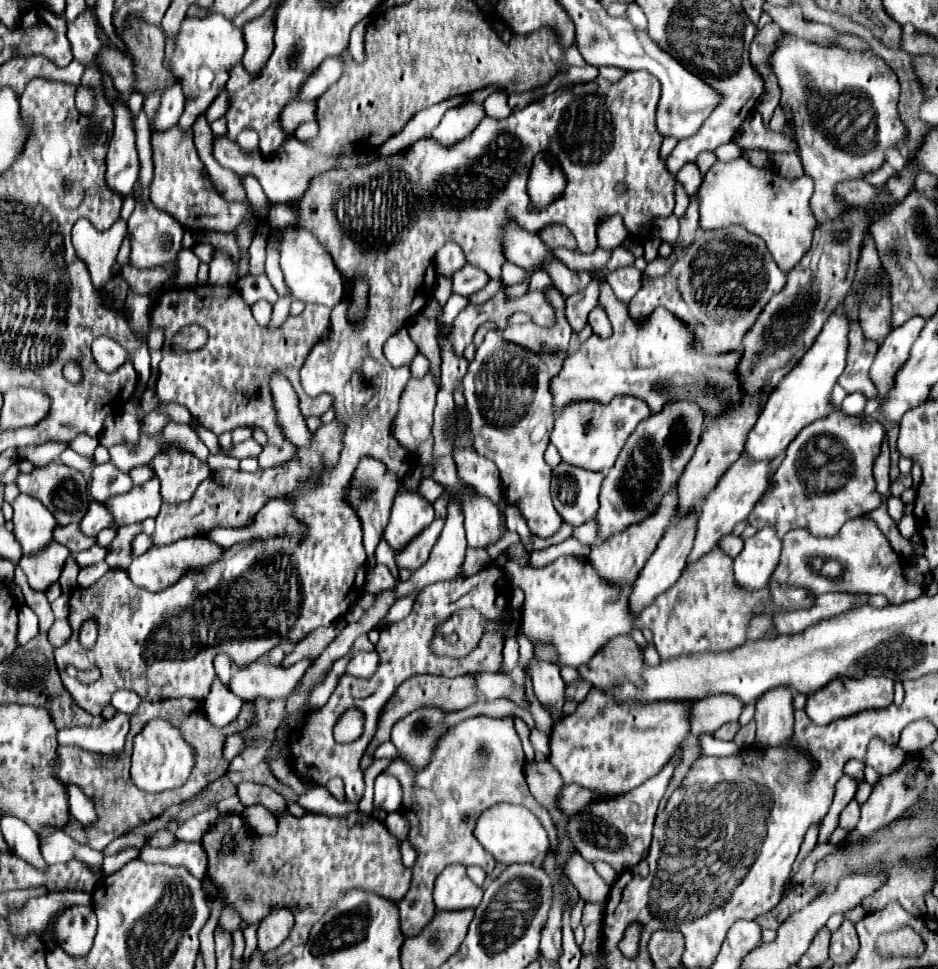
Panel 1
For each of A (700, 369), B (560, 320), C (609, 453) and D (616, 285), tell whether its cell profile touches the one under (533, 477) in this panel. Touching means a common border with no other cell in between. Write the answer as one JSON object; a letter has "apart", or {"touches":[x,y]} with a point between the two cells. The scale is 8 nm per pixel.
{"A":{"touches":[550,386]},"B":{"touches":[527,347]},"C":{"touches":[552,429]},"D":"apart"}

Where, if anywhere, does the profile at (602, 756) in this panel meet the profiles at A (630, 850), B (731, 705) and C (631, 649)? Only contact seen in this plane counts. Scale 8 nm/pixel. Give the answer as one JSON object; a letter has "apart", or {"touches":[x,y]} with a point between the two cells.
{"A":{"touches":[645,781]},"B":{"touches":[690,717]},"C":{"touches":[601,690]}}

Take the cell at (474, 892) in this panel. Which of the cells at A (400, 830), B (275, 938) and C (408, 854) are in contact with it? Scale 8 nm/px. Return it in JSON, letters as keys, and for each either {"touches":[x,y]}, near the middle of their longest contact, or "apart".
{"A":"apart","B":"apart","C":"apart"}

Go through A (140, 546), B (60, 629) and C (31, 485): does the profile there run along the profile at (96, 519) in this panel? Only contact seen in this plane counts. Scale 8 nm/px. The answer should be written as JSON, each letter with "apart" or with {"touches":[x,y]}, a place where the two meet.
{"A":"apart","B":"apart","C":{"touches":[85,513]}}

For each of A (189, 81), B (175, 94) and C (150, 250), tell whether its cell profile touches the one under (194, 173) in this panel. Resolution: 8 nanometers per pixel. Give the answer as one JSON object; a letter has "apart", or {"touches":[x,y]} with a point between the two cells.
{"A":{"touches":[183,129]},"B":{"touches":[167,129]},"C":{"touches":[170,215]}}

